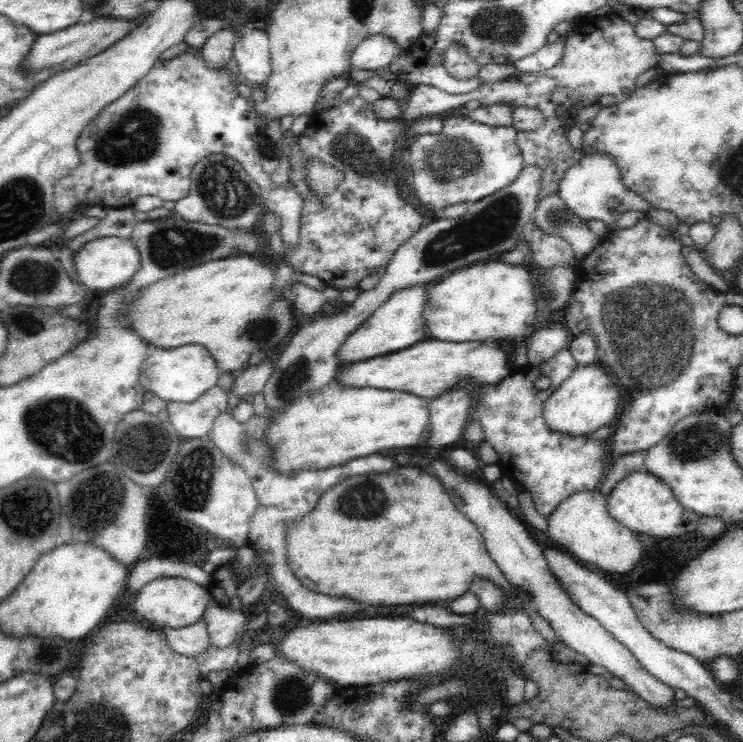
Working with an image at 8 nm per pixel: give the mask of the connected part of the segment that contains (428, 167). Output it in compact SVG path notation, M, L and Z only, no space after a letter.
M463 116L447 117L443 120L443 129L437 134L419 134L408 143L409 163L412 169L413 186L419 201L437 211L445 206L456 204L458 201L474 202L490 196L496 190L508 186L523 169L522 152L516 145L516 128L513 126L493 127L482 124Z

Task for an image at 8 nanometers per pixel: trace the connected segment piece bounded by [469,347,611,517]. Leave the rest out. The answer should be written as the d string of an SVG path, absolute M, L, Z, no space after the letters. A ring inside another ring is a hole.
M568 347L563 348L536 368L525 366L507 376L498 384L479 385L477 388L478 398L474 400L470 412L470 420L478 421L482 425L486 441L499 454L499 460L496 464L499 465L502 476L522 485L523 490L532 496L535 508L544 517L552 516L556 506L564 502L566 497L572 496L574 492L596 490L602 482L602 476L607 474L611 463L608 457L607 438L597 440L590 438L589 435L564 435L552 431L544 421L544 415L542 415L544 402L576 368L578 368L578 363L570 353L570 349ZM540 374L550 377L550 386L546 388L534 386L534 380Z

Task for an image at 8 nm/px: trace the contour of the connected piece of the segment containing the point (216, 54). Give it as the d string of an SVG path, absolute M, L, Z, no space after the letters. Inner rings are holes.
M222 28L210 36L200 48L206 65L212 69L226 67L233 58L234 44L237 42L235 28Z

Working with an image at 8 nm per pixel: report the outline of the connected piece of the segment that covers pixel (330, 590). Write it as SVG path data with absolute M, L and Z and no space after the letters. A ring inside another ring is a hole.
M396 466L396 470L370 472L369 474L350 476L341 480L338 484L331 486L327 492L324 492L312 513L303 516L296 523L291 523L291 526L287 529L287 537L284 539L286 539L288 563L296 579L300 580L306 588L312 588L314 592L324 592L328 596L344 596L344 598L352 598L356 602L382 604L382 606L390 606L390 604L424 604L424 602L440 602L440 600L446 602L446 600L454 600L454 598L462 596L468 590L468 586L470 586L470 582L474 578L491 580L494 584L500 585L506 593L509 591L510 597L515 595L515 592L513 592L514 587L504 577L500 568L497 568L496 562L489 556L479 529L462 512L456 510L456 506L452 504L451 497L444 490L442 483L429 473L418 473L418 468L408 468L408 466L398 468Z

